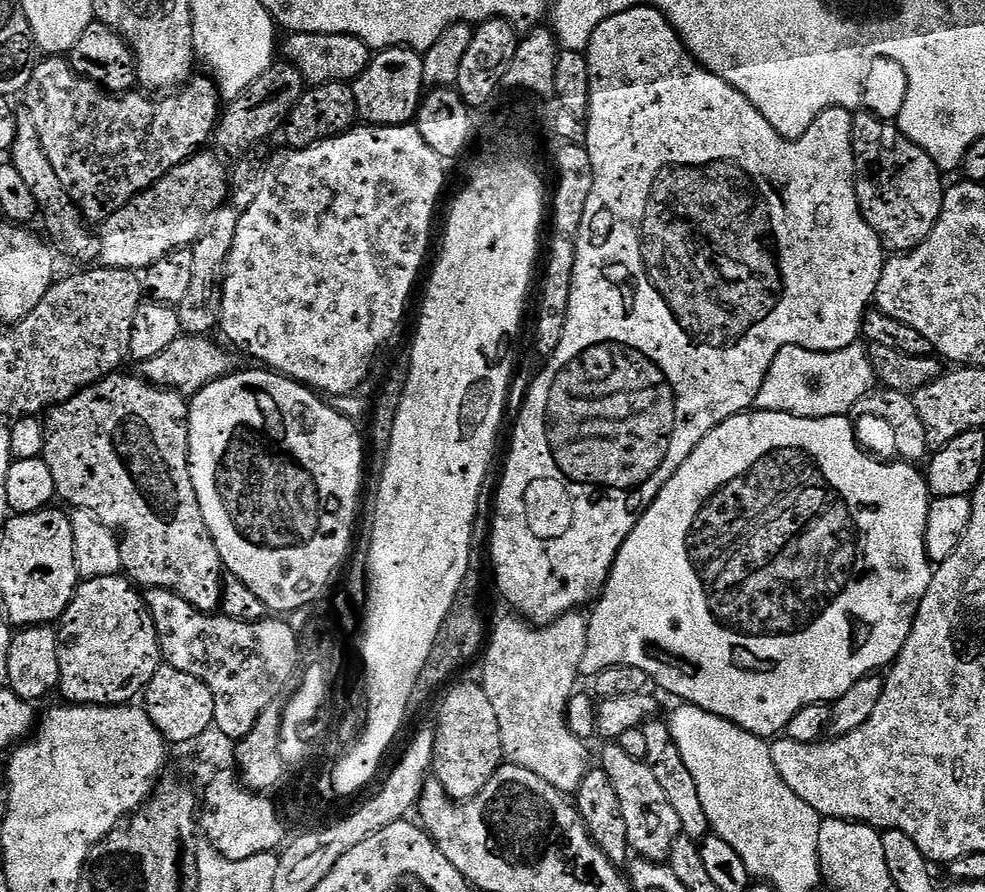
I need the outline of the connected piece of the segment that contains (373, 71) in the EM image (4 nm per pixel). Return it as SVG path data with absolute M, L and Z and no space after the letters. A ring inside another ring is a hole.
M412 48L377 51L363 74L351 81L350 87L356 99L359 119L365 125L393 128L399 124L413 123L420 111L420 101L426 95L423 55Z

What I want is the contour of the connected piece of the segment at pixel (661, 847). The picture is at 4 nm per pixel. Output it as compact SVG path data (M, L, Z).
M608 742L603 745L604 753L598 760L599 767L604 769L606 778L618 793L618 802L622 805L622 818L626 822L628 847L639 859L667 861L674 842L680 837L681 829L677 811L670 804L670 799L659 786L652 767L638 758L630 758L619 743Z

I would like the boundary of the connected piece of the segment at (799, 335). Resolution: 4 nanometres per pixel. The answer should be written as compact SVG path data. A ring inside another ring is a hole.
M631 8L622 14L614 14L605 18L594 30L594 34L588 43L586 53L589 64L589 76L592 85L589 92L589 108L586 117L588 140L586 147L590 154L590 166L594 166L594 187L590 189L590 198L586 198L586 214L582 218L582 226L578 230L576 239L576 261L574 262L574 278L570 286L570 306L566 314L566 326L562 330L562 342L558 342L558 350L547 357L544 369L536 376L536 381L528 388L528 397L524 400L524 409L520 412L520 421L516 424L516 433L512 436L512 449L508 452L508 465L504 468L504 477L500 480L500 489L496 492L496 517L492 520L492 572L496 575L496 584L500 592L513 604L515 611L523 619L536 626L552 624L558 618L575 613L579 604L591 605L603 593L608 576L620 553L620 547L626 542L626 538L634 530L634 526L642 518L644 511L652 505L654 498L662 490L666 482L690 458L690 454L722 422L726 422L731 416L739 416L741 412L747 412L755 405L756 395L762 386L768 367L774 362L774 358L786 346L798 346L811 352L833 352L849 348L857 343L862 336L864 314L869 311L870 305L876 299L878 290L878 278L882 278L882 270L886 259L886 249L880 240L870 230L870 226L864 220L860 212L860 203L856 197L856 159L852 153L852 118L853 113L846 108L827 108L796 140L787 140L780 136L758 110L754 110L752 103L743 96L734 86L722 82L709 68L702 67L680 40L680 35L674 31L671 22L659 12L657 8Z

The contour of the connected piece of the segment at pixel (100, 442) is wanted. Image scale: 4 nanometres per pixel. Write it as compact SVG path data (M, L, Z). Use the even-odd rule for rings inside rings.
M113 374L104 377L89 388L84 388L78 394L74 394L66 402L56 405L47 413L44 420L44 433L46 434L46 446L44 447L43 460L50 468L51 477L54 478L56 495L60 500L73 504L76 510L93 512L98 519L107 526L111 532L118 534L120 541L120 566L123 575L141 589L161 588L174 594L178 598L184 598L200 612L215 613L222 604L222 565L218 546L206 526L206 518L202 518L202 506L198 506L198 494L194 490L194 482L190 478L190 430L188 429L189 401L179 392L172 392L169 388L156 388L139 375L120 376Z

